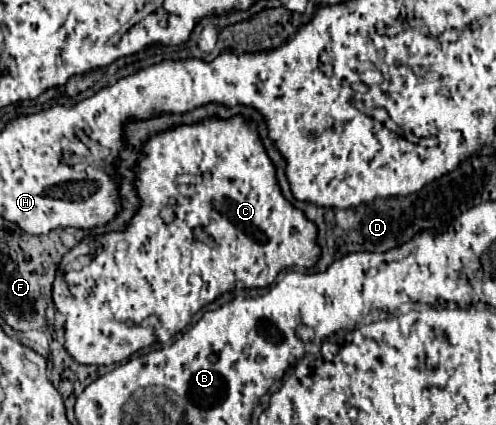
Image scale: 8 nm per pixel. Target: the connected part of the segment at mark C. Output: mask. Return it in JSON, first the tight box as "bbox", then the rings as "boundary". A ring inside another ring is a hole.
{"bbox":[52,116,320,366],"boundary":[[[236,116],[230,120],[206,120],[206,122],[198,122],[194,126],[180,126],[162,134],[156,134],[150,138],[150,142],[146,144],[146,158],[140,162],[138,166],[138,194],[142,196],[142,208],[140,212],[134,216],[132,224],[124,230],[124,232],[112,232],[112,244],[90,244],[90,242],[82,242],[76,248],[72,248],[64,258],[62,258],[62,268],[56,274],[56,282],[52,286],[52,296],[54,296],[54,306],[58,312],[62,312],[66,316],[66,350],[70,352],[70,356],[78,362],[78,364],[94,364],[94,366],[112,366],[118,364],[122,360],[128,360],[134,352],[150,346],[152,342],[170,342],[174,338],[174,334],[178,334],[184,326],[188,326],[190,318],[206,304],[210,304],[212,300],[216,300],[222,292],[232,290],[238,282],[242,282],[246,288],[264,288],[276,282],[276,276],[282,268],[286,266],[302,266],[302,268],[312,268],[320,248],[316,244],[316,226],[298,210],[294,208],[290,202],[284,200],[280,188],[276,186],[276,174],[274,174],[274,164],[268,160],[260,138],[256,136],[256,130],[250,122],[246,122],[244,118]],[[170,212],[174,214],[170,220],[164,218],[164,214]],[[150,316],[158,316],[160,326],[158,328],[142,328],[142,326],[134,326],[128,328],[124,326],[124,320],[132,320],[136,324],[140,324],[142,320],[150,318]]]}

